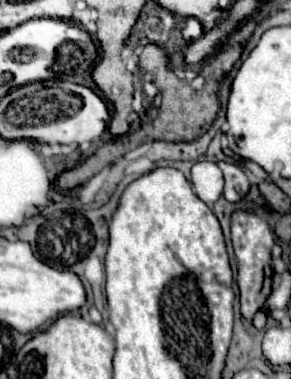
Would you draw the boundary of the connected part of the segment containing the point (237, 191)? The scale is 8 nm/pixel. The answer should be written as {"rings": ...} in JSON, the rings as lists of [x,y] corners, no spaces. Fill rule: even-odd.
{"rings":[[[218,162],[220,170],[224,172],[224,198],[230,202],[238,202],[250,188],[250,182],[244,170],[232,162]]]}

